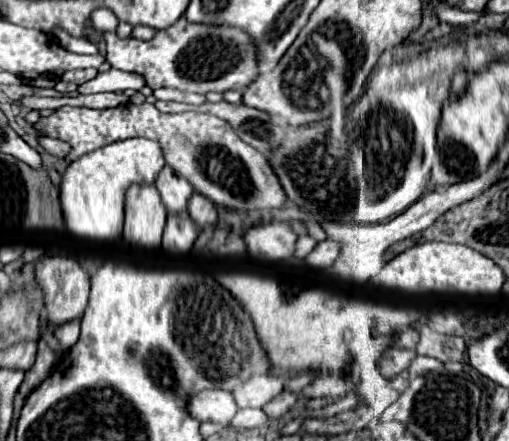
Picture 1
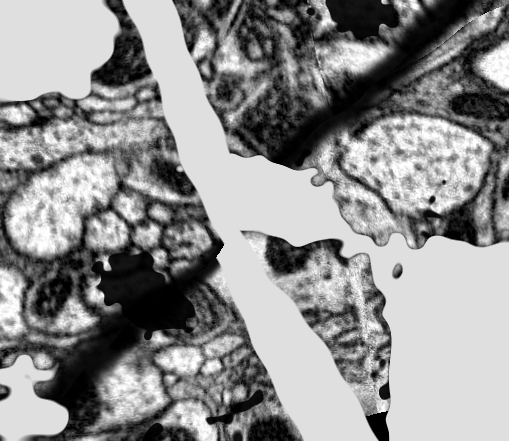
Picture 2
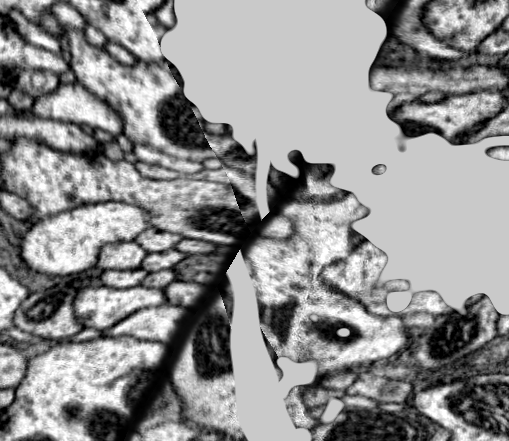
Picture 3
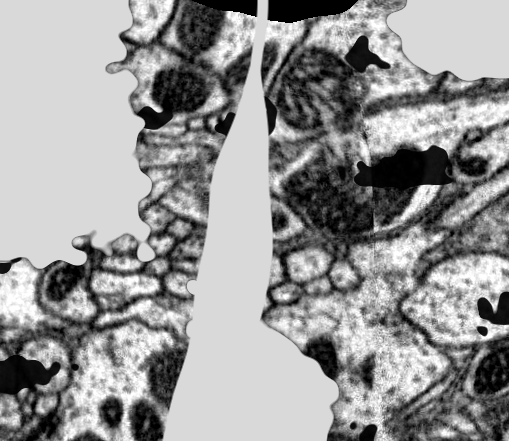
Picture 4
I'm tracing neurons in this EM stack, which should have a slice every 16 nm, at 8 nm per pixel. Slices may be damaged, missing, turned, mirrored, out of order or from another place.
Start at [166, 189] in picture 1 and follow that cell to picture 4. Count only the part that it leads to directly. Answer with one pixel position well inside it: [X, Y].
[153, 220]

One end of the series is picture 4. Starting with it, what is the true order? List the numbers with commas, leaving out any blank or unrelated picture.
4, 2, 3, 1

